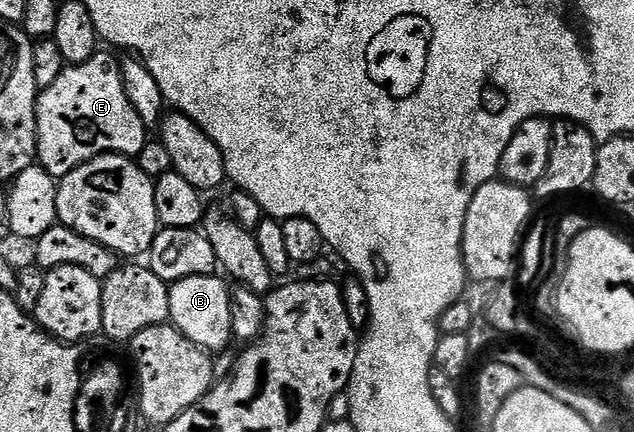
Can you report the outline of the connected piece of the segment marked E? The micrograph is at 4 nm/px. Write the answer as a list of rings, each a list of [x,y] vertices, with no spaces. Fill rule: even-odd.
[[[98,51],[86,63],[69,65],[36,98],[36,155],[51,177],[61,178],[103,153],[139,158],[150,131],[126,99],[120,61]]]

